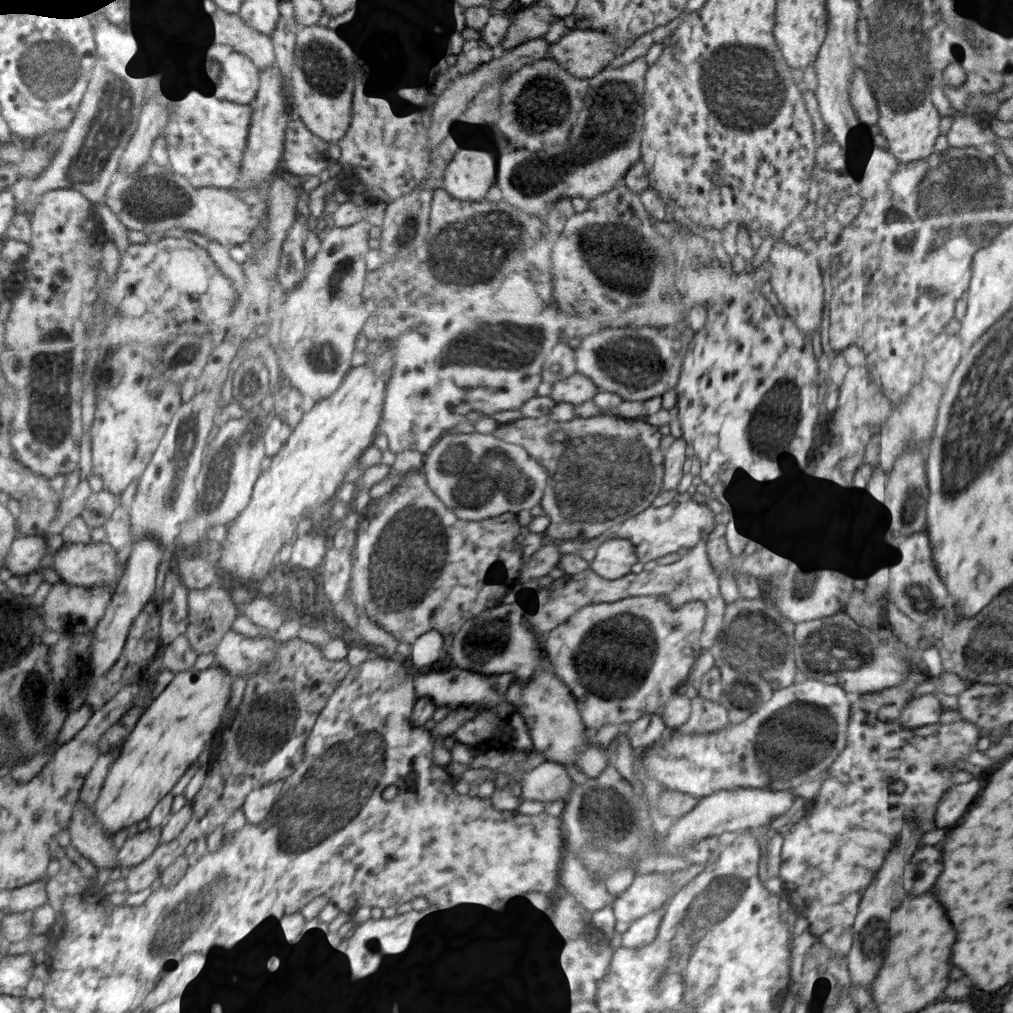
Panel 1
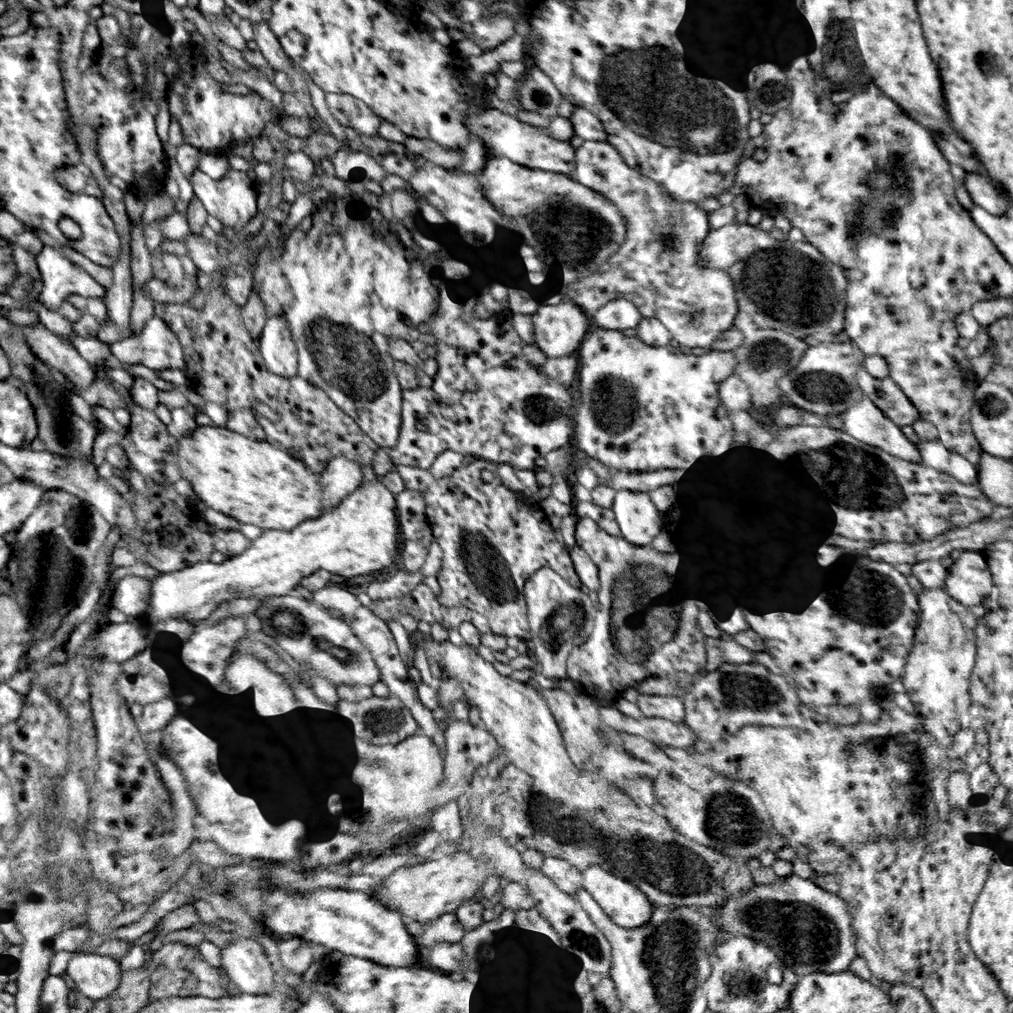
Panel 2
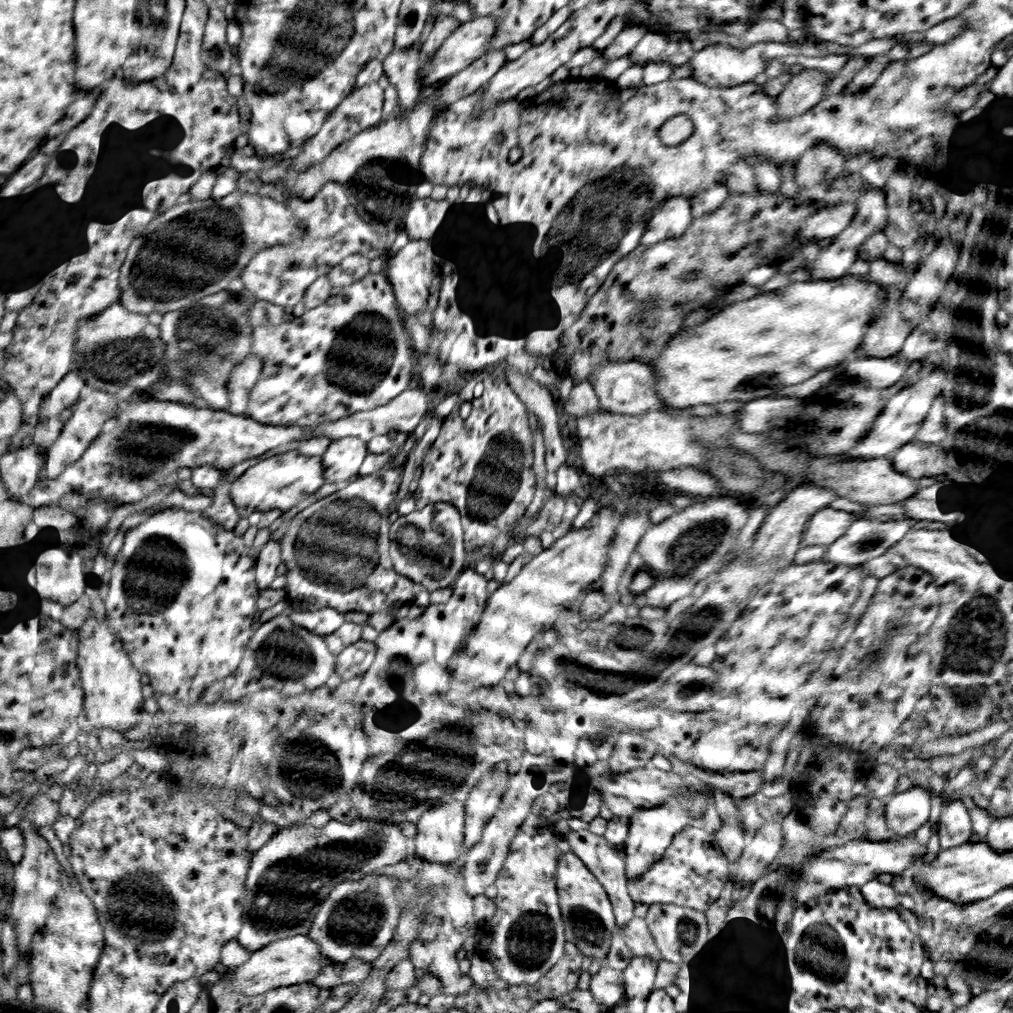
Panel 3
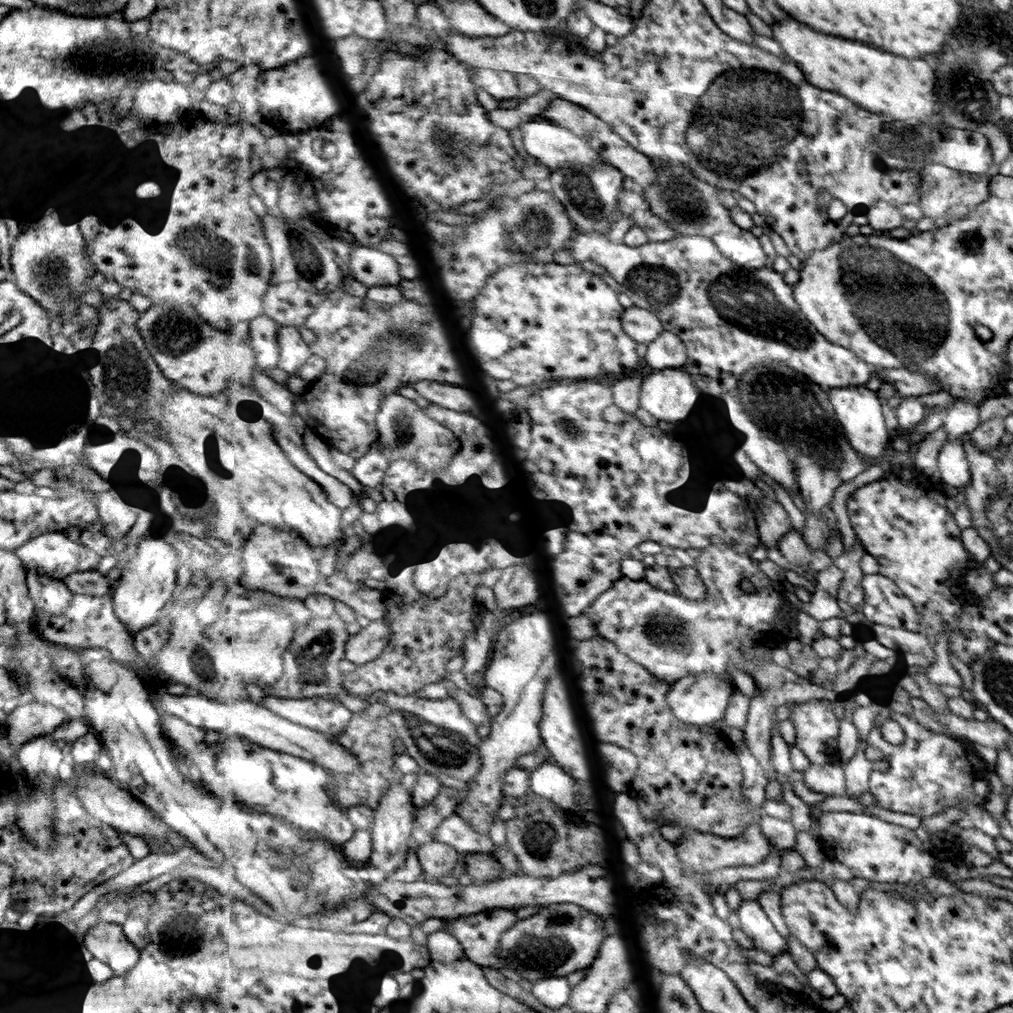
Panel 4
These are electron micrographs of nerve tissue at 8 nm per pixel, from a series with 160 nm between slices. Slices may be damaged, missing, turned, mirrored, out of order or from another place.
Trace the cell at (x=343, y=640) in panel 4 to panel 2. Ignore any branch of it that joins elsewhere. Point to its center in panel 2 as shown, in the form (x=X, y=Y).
(x=386, y=719)

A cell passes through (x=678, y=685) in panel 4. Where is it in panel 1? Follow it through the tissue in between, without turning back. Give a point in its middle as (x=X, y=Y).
(x=259, y=804)

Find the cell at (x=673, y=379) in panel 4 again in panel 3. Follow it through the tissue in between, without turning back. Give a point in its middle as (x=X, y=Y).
(x=411, y=272)

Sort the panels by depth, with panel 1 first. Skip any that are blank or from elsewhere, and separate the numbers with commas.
1, 3, 2, 4

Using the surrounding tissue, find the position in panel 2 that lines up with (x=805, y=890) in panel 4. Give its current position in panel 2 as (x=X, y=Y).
(x=109, y=230)

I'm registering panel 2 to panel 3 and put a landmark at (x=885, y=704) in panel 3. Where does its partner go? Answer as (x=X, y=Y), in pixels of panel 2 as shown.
(x=130, y=868)

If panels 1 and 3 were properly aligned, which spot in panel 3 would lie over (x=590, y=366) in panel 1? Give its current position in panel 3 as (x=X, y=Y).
(x=333, y=653)

